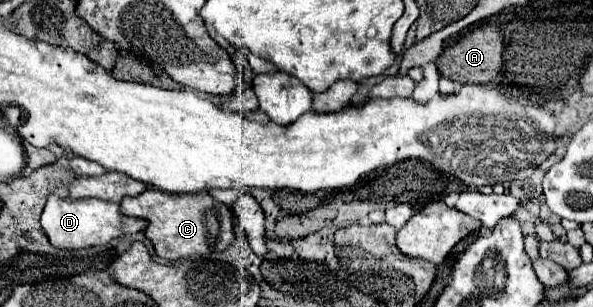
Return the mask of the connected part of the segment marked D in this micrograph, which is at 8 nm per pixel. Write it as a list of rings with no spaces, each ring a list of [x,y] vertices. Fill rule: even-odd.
[[[50,195],[46,201],[46,207],[40,217],[40,225],[50,241],[52,247],[56,249],[88,249],[96,245],[106,245],[108,241],[128,235],[128,233],[138,233],[148,227],[144,219],[134,219],[134,217],[122,217],[120,205],[118,203],[108,203],[102,199],[58,199],[56,195]]]

